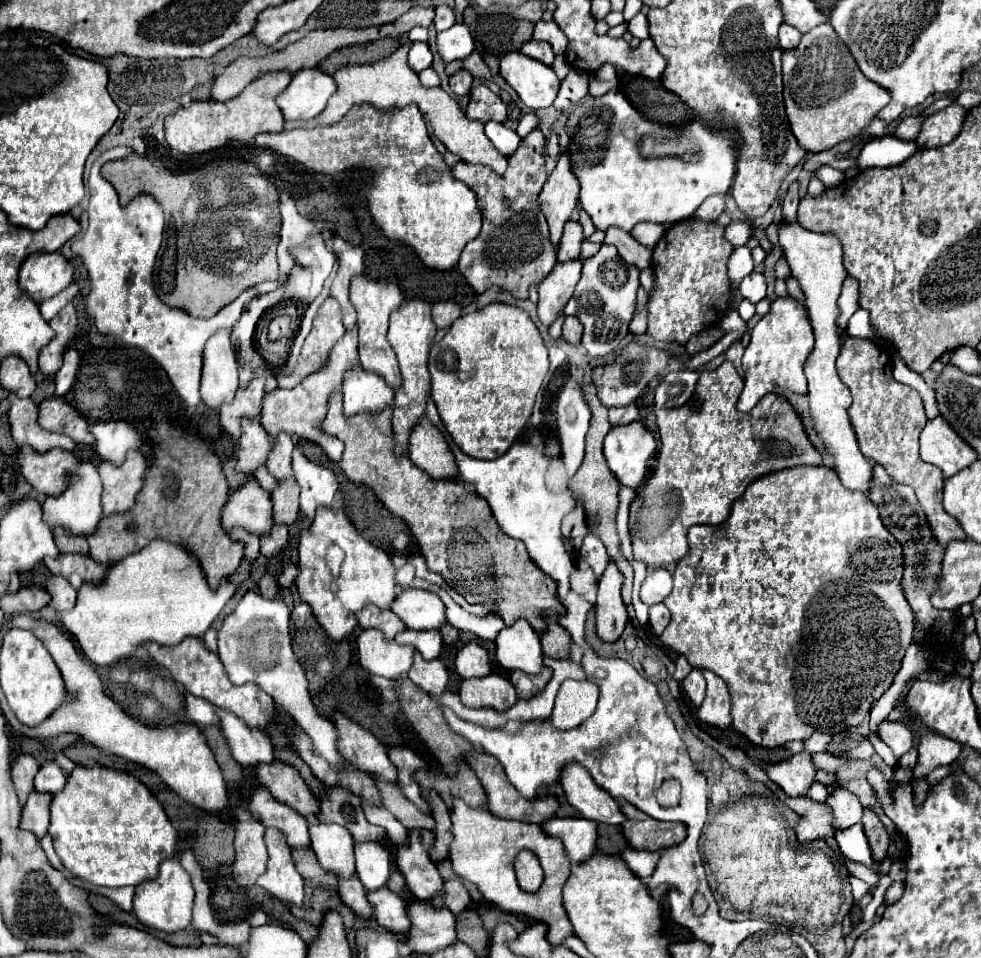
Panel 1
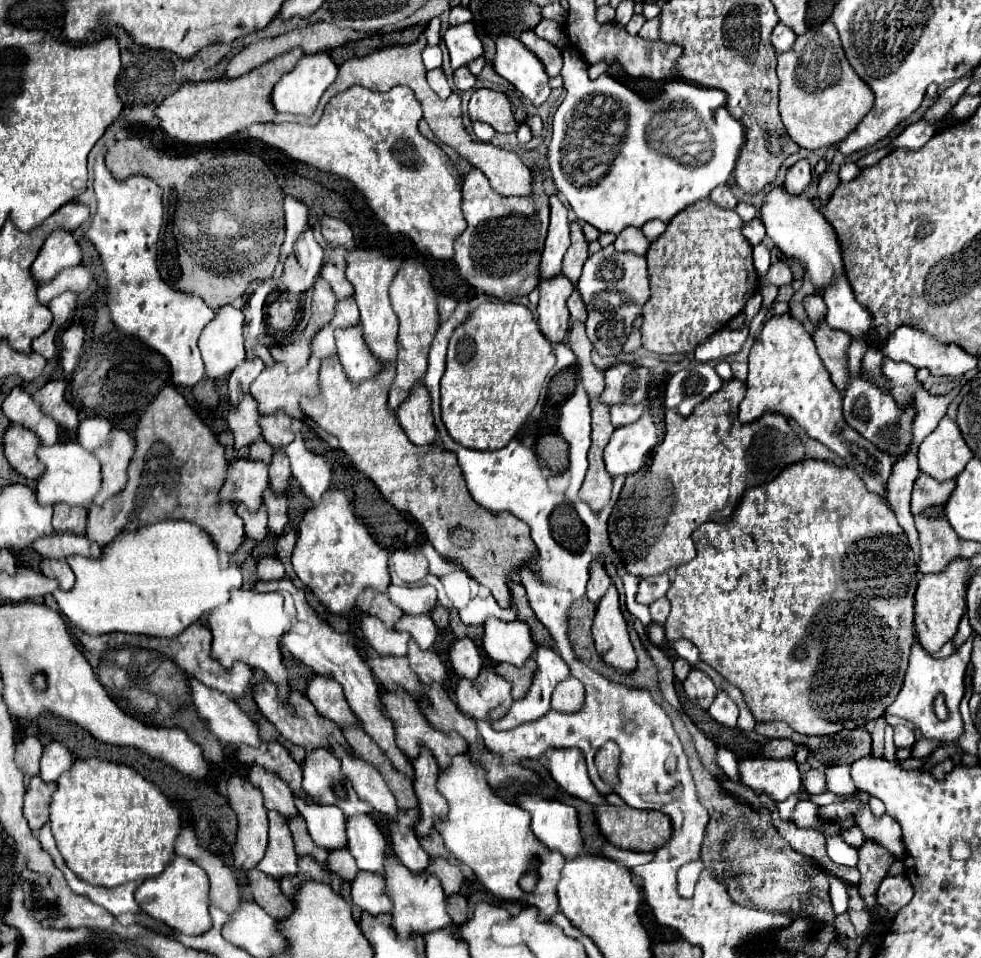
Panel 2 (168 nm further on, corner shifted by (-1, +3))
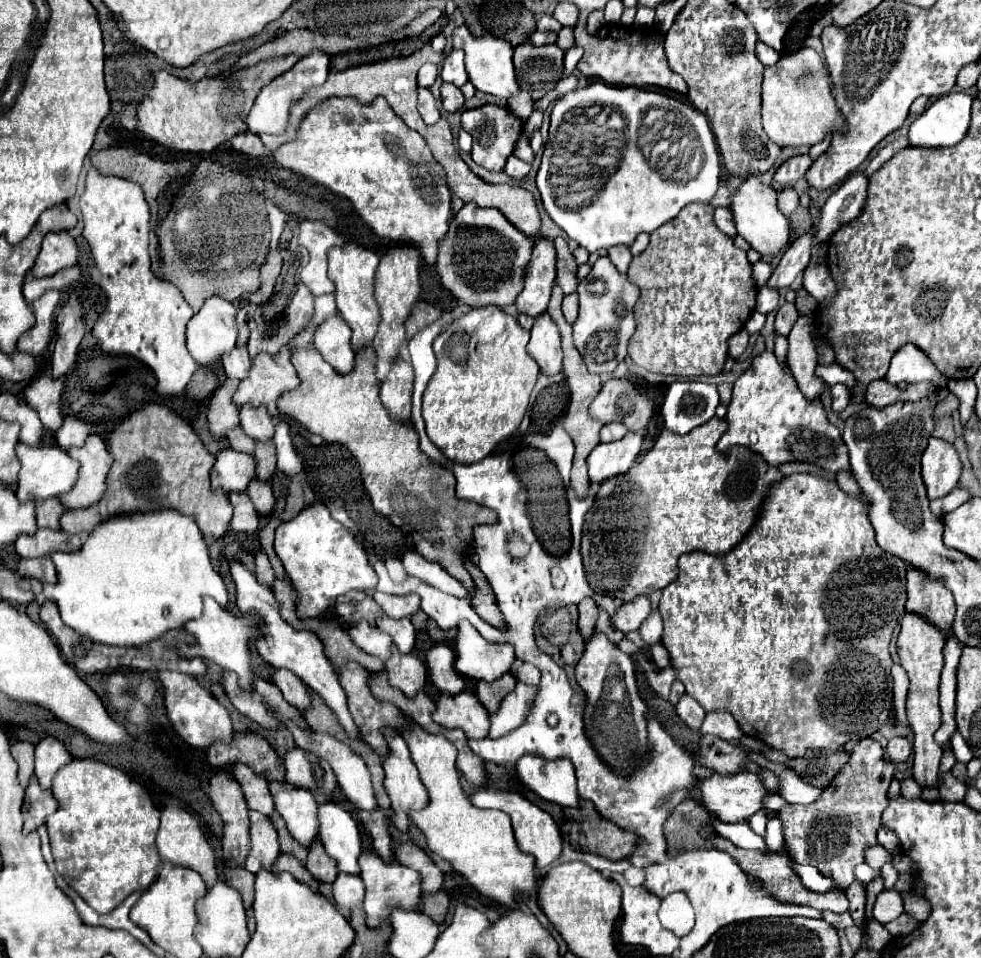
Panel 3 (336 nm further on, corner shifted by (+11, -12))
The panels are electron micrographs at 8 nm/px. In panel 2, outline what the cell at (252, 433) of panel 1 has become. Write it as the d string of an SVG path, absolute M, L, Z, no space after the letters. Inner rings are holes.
M241 396L241 400L235 406L231 406L227 416L227 426L235 436L235 450L249 446L261 436L257 418L259 418L259 412L253 396Z

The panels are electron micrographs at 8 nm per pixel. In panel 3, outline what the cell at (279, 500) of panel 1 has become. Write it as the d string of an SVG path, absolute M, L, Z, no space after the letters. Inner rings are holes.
M273 441L269 443L257 443L255 445L255 463L257 463L257 479L259 481L271 481L275 473L275 447Z

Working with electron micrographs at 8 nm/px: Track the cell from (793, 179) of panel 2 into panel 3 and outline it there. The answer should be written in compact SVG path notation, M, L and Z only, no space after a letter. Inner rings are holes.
M797 155L797 157L785 161L785 163L775 171L775 177L773 177L775 187L781 187L781 189L793 187L793 185L807 173L807 169L811 167L811 163L813 163L813 161L809 159L809 155Z

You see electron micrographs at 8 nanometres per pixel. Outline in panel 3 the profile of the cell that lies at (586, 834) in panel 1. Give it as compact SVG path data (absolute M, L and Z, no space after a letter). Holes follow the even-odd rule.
M481 787L471 795L471 803L483 809L499 809L503 813L507 813L513 821L513 831L515 831L515 839L517 845L523 853L529 853L535 857L537 867L549 867L553 863L559 861L561 857L561 833L557 823L553 821L553 817L545 811L541 811L539 807L535 807L531 801L527 801L525 797L521 797L519 793L511 793L511 791L497 791L497 789L489 789L489 787Z

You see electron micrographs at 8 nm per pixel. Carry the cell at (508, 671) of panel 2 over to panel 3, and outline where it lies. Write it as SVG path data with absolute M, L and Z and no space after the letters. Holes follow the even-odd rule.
M505 673L501 679L495 679L491 683L479 681L477 683L477 697L481 699L481 703L485 703L485 707L489 707L489 711L493 715L493 713L497 713L497 707L501 705L503 697L507 693L511 693L513 687L515 687L515 675Z

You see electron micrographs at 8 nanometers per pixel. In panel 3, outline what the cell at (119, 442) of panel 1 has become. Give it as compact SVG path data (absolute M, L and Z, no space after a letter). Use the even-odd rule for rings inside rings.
M65 417L61 429L55 433L57 443L63 451L69 451L73 447L81 447L89 435L89 425L81 423L79 419L69 419Z

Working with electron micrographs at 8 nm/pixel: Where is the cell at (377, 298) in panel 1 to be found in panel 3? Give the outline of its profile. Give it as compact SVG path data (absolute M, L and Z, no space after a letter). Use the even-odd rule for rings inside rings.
M347 243L343 247L333 247L329 249L329 279L335 283L335 299L337 299L337 309L341 317L347 321L347 325L353 331L351 337L351 347L353 351L361 351L371 345L377 327L381 323L379 315L379 305L375 301L375 275L379 267L379 257L369 251L359 247L357 243Z

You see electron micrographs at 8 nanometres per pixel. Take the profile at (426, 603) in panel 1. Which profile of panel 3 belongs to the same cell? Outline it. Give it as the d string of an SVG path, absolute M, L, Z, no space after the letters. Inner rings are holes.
M373 593L373 599L379 603L383 613L393 619L411 617L415 611L419 611L419 605L421 605L421 599L417 595L393 597L393 595L385 595L385 593Z

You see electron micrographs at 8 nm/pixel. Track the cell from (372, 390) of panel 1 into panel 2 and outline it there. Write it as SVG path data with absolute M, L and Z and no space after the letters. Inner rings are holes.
M349 326L335 332L337 342L337 356L353 382L363 382L379 372L379 360L369 352L363 336L361 326Z

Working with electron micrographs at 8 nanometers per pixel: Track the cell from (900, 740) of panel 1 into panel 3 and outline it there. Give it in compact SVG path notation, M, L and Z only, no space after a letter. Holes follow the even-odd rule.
M893 737L893 739L889 739L885 751L887 751L887 759L897 765L897 763L903 763L909 757L911 749L913 747L905 737Z

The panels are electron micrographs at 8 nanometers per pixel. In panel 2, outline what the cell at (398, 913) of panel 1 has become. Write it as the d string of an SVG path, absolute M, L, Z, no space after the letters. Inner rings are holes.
M359 872L355 876L351 882L351 898L369 914L377 916L391 912L391 902L385 894L385 880L383 876L373 876L373 872Z

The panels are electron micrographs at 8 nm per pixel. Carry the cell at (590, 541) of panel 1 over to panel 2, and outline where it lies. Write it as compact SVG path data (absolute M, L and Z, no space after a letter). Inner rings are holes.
M593 564L591 566L591 580L587 584L587 598L589 598L589 602L599 604L599 600L605 596L609 586L611 586L611 578L609 578L607 570L601 564Z

